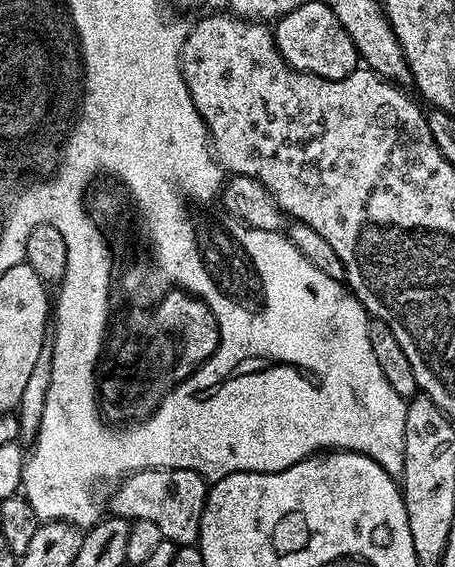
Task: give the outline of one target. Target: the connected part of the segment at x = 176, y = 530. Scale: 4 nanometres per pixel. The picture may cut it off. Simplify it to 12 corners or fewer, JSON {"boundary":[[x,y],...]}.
{"boundary":[[135,471],[112,516],[152,523],[176,548],[198,544],[208,480]]}

